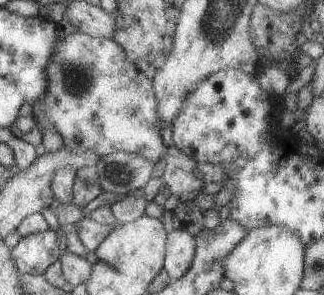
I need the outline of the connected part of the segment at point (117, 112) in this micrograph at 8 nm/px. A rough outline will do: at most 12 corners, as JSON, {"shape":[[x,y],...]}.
{"shape":[[111,38],[56,39],[37,128],[71,151],[165,161],[192,202],[197,162],[163,145],[152,80]]}

